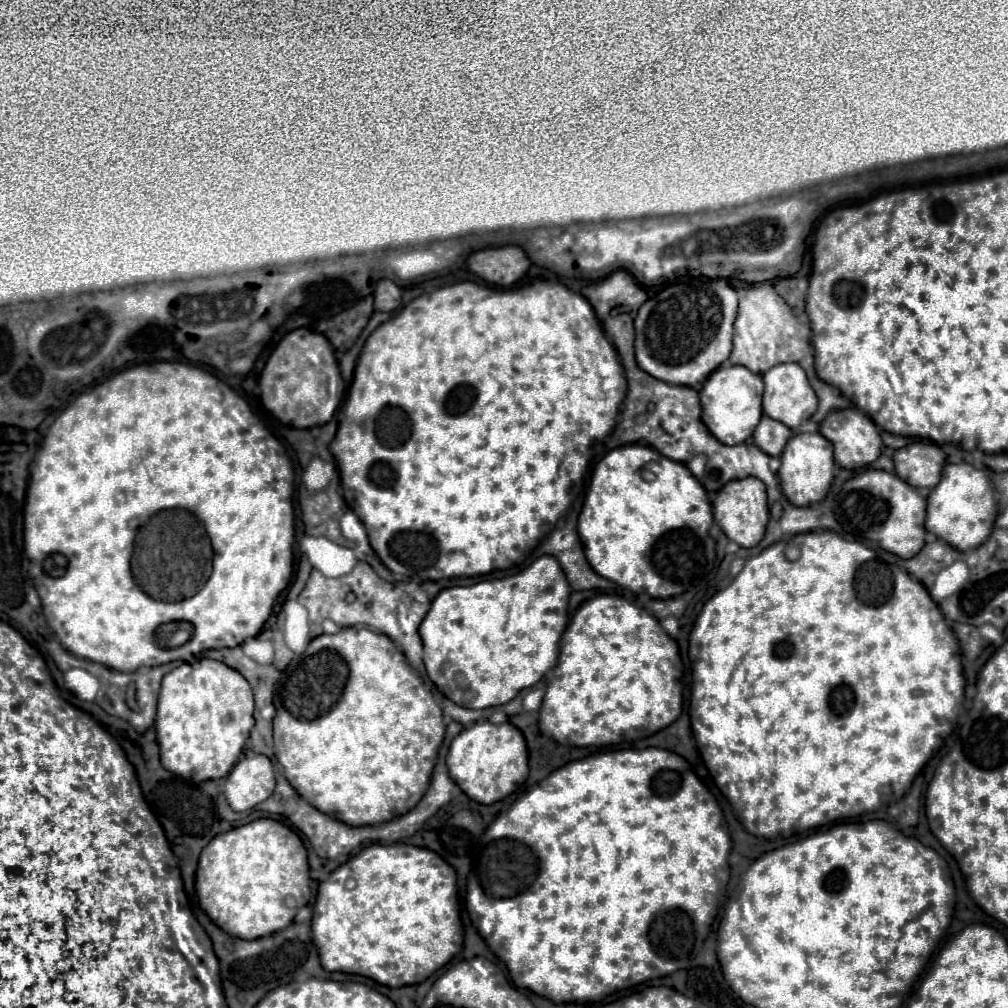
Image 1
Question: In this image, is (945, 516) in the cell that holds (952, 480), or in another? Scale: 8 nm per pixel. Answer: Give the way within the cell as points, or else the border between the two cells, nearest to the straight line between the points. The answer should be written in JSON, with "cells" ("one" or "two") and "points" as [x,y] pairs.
{"cells":"one","points":[[948,498]]}

